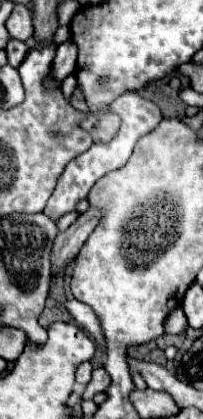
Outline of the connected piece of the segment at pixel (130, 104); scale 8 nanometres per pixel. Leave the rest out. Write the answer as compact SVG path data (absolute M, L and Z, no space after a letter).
M127 91L121 97L117 97L109 105L109 111L121 117L121 129L119 129L119 133L109 143L101 143L101 141L93 143L85 153L81 153L79 157L75 157L73 161L69 161L65 165L65 169L63 169L63 173L61 173L57 185L55 185L55 191L49 197L47 207L43 211L53 221L57 221L59 217L63 217L65 213L71 213L77 207L77 203L89 195L89 189L95 185L97 179L101 179L105 173L109 173L113 169L123 167L129 161L131 151L133 151L137 139L143 137L143 135L147 135L151 129L155 129L155 125L159 125L159 121L163 121L161 109L153 101L143 99L141 95L137 95L135 91Z

